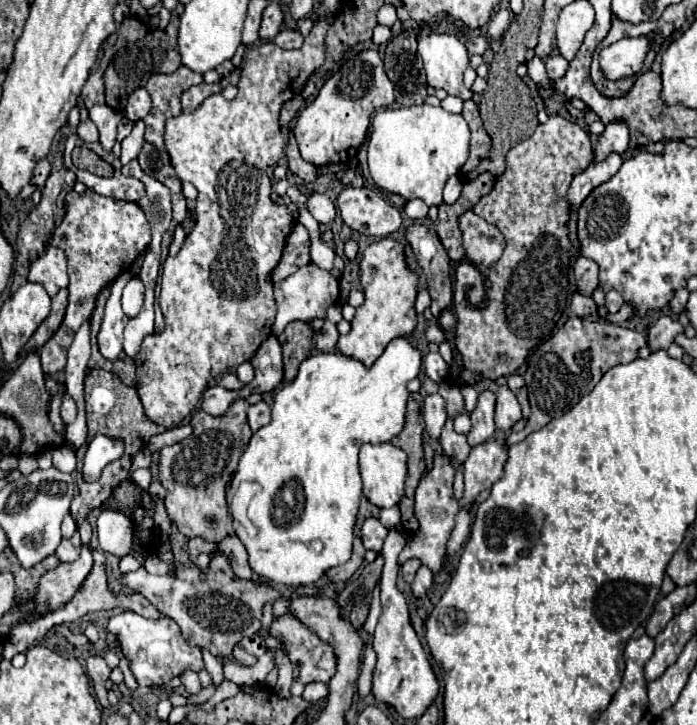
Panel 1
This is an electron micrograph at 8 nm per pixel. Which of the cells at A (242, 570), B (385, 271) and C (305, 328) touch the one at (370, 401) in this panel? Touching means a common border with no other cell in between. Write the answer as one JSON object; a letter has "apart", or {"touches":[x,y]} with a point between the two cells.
{"A":{"touches":[246,551]},"B":{"touches":[377,357]},"C":{"touches":[299,367]}}

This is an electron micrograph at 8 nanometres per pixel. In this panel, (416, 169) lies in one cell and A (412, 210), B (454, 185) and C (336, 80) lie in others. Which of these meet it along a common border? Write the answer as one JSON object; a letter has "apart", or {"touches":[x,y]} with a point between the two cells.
{"A":{"touches":[421,200]},"B":{"touches":[445,184]},"C":{"touches":[376,110]}}

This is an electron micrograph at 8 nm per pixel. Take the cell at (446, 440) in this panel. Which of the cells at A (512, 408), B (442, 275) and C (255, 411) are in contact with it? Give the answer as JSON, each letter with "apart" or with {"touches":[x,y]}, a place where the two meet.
{"A":"apart","B":"apart","C":"apart"}

